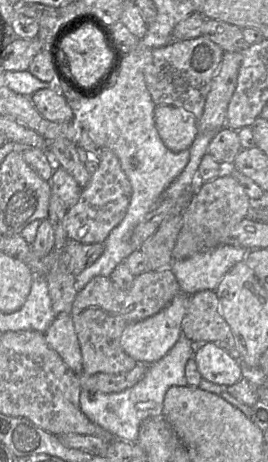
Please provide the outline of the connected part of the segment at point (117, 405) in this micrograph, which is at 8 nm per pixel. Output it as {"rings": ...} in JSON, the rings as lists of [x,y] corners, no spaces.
{"rings":[[[182,333],[169,352],[152,365],[147,366],[143,378],[131,388],[116,393],[92,392],[82,389],[80,410],[93,423],[108,431],[114,438],[137,442],[140,424],[148,417],[162,416],[166,391],[171,386],[186,386],[185,366],[193,357],[192,341]]]}

